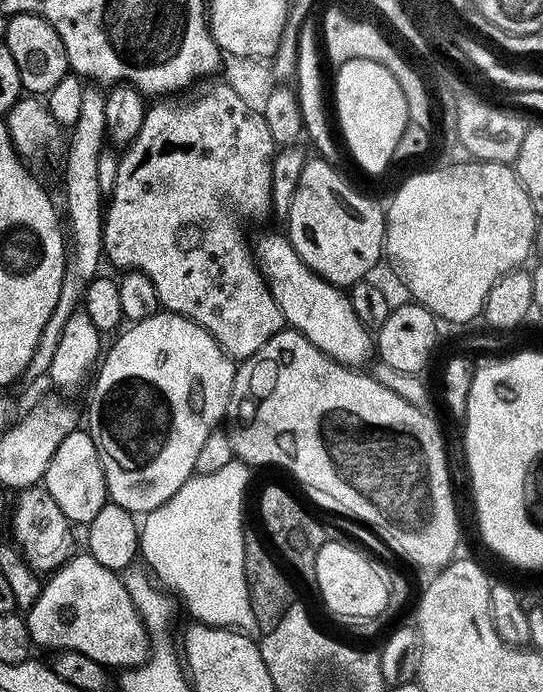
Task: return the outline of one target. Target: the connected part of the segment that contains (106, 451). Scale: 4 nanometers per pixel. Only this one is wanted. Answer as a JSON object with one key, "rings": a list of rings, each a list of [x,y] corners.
{"rings":[[[161,310],[150,318],[129,323],[127,327],[115,337],[117,340],[113,342],[112,349],[109,352],[107,349],[99,361],[98,371],[94,376],[96,385],[92,388],[92,401],[88,404],[86,431],[94,438],[94,446],[98,446],[98,458],[102,458],[102,470],[106,474],[109,501],[133,514],[147,514],[162,506],[170,498],[174,498],[174,494],[178,494],[178,490],[182,490],[182,486],[196,472],[198,454],[206,443],[206,438],[210,438],[210,434],[217,431],[225,419],[238,364],[225,354],[220,343],[206,329],[195,324],[190,318],[178,315],[177,312]]]}

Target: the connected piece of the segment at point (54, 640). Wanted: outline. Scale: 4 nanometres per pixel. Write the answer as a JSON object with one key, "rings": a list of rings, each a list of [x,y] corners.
{"rings":[[[87,554],[69,556],[66,563],[43,581],[38,602],[27,609],[26,619],[37,649],[76,650],[109,670],[146,664],[154,648],[153,641],[148,641],[150,630],[134,606],[127,583]]]}

